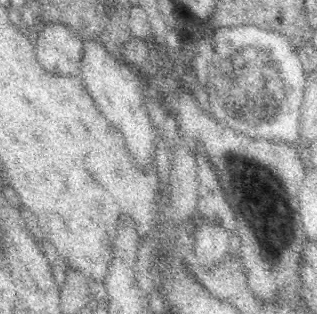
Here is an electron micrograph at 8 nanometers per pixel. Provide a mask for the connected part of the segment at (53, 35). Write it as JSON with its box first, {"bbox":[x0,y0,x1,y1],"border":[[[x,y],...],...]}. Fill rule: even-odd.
{"bbox":[36,24,84,76],"border":[[[56,24],[56,28],[46,28],[40,32],[36,52],[40,64],[54,74],[80,76],[84,42],[80,42],[78,34],[70,26]]]}

